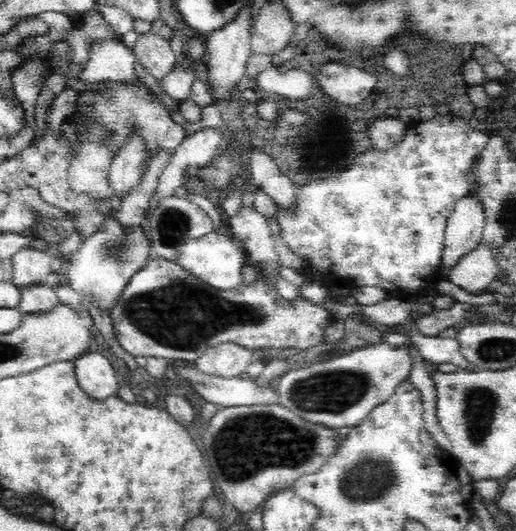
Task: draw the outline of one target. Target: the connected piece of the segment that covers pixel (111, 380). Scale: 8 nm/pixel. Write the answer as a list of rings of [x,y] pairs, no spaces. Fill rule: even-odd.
[[[87,352],[76,359],[75,364],[78,385],[89,398],[105,400],[118,395],[120,379],[110,358],[102,352]]]

